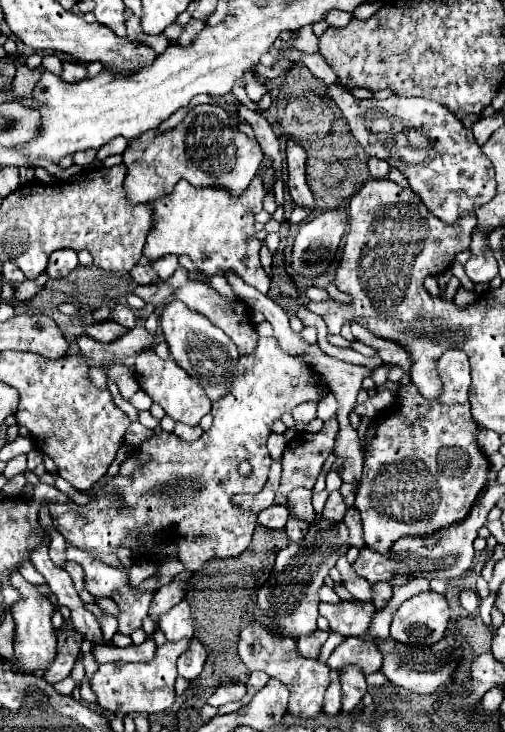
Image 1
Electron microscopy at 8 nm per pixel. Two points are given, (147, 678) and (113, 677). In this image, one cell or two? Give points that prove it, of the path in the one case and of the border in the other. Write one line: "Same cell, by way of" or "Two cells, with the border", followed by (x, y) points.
Same cell, by way of (130, 675)

